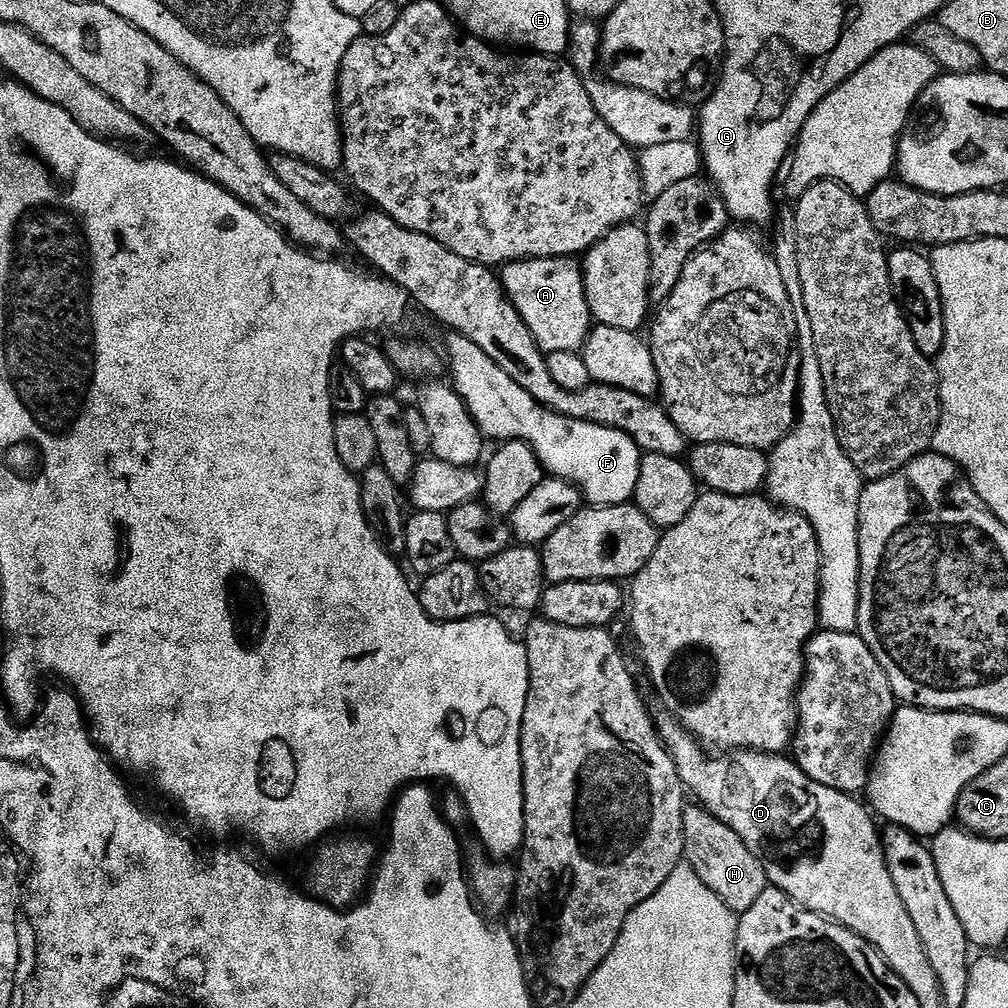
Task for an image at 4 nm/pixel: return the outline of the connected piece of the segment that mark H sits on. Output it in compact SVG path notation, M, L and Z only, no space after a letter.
M698 804L687 805L683 812L683 846L685 863L718 894L734 913L741 913L754 906L754 901L769 887L765 867L758 862L749 848L720 819L710 815Z

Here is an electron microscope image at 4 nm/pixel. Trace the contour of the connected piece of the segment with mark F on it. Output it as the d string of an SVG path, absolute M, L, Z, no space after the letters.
M452 334L449 337L446 364L447 367L448 364L452 367L451 383L456 393L466 402L474 422L485 438L489 441L496 440L495 442L521 440L529 444L545 473L549 477L573 484L580 491L585 505L593 508L618 506L629 503L635 497L642 451L634 438L623 433L622 430L598 425L590 420L568 417L566 414L556 413L546 405L539 404L522 386L518 386L518 382L514 382L514 378L510 378L510 374L506 374L506 370L502 370L502 366L498 366L498 362L494 362L494 358L490 358L490 354L474 346L474 342L470 342L465 336Z

